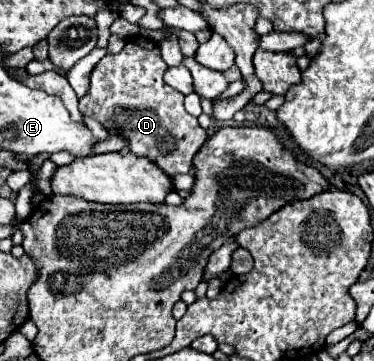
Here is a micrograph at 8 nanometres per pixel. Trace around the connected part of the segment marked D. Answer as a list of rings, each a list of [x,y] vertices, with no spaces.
[[[134,36],[126,40],[126,46],[118,54],[106,54],[90,76],[90,90],[84,98],[80,98],[80,112],[84,116],[96,118],[106,130],[114,130],[116,134],[122,134],[128,140],[128,148],[136,156],[148,156],[154,160],[166,174],[186,174],[192,168],[194,154],[202,148],[206,140],[206,130],[198,124],[198,120],[184,110],[184,94],[170,88],[164,82],[166,62],[160,56],[160,50],[154,42],[142,36]]]

